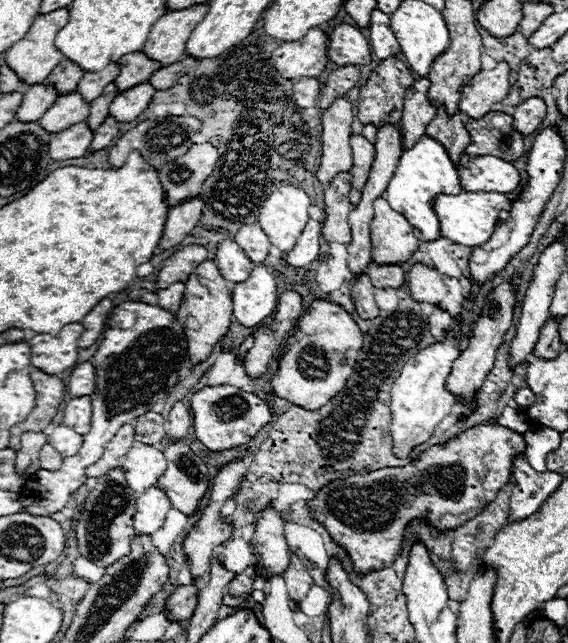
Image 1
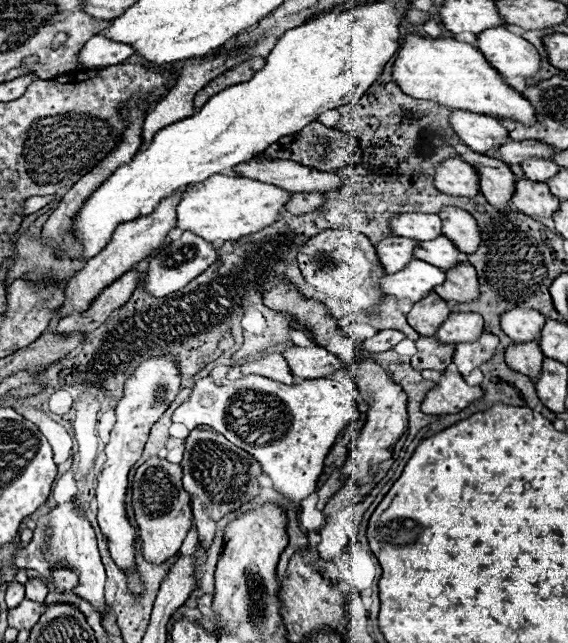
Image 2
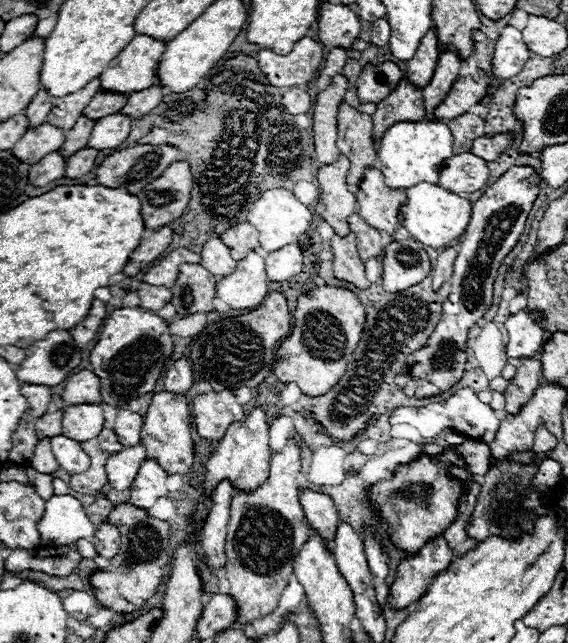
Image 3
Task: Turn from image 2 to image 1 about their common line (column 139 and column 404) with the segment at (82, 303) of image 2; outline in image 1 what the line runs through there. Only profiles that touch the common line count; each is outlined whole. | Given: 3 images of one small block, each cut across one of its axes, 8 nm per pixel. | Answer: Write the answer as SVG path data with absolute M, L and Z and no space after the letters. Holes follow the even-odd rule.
M376 198L374 202L374 218L372 218L372 260L380 264L404 264L418 250L420 240L414 236L414 228L408 220L390 208L384 198Z

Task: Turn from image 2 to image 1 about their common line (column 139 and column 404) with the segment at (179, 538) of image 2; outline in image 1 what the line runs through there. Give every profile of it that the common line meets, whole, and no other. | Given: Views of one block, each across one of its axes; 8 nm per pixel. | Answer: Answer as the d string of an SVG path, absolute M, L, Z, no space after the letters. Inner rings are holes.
M474 426L460 434L456 440L450 440L446 446L432 446L430 450L422 452L418 460L404 468L382 468L362 476L348 476L344 480L332 480L324 484L316 496L308 502L310 516L318 520L332 540L346 550L356 574L366 574L368 570L378 570L396 560L402 550L404 530L416 516L428 516L432 524L440 530L456 528L476 514L484 510L488 502L492 502L502 486L510 482L510 470L514 466L514 458L526 452L526 440L522 434L498 426Z

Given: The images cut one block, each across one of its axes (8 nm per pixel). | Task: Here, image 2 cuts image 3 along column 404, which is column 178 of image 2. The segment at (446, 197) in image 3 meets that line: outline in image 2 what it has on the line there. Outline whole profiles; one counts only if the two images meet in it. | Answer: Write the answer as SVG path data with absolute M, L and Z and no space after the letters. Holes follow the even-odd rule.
M218 174L208 178L206 182L198 182L180 190L182 198L178 202L178 222L176 228L182 232L190 230L206 242L226 242L238 240L242 236L254 234L266 226L270 226L278 214L282 212L290 192L272 184L264 184L250 178L224 176Z

